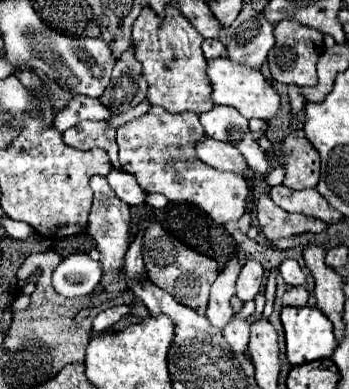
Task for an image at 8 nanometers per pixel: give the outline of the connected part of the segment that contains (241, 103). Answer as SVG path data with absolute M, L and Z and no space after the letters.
M213 59L209 61L207 75L213 83L213 101L217 105L231 105L235 107L243 117L247 119L270 120L275 116L280 107L280 96L271 85L269 85L261 69L251 69L251 67L241 67L241 63L233 63L231 59Z

